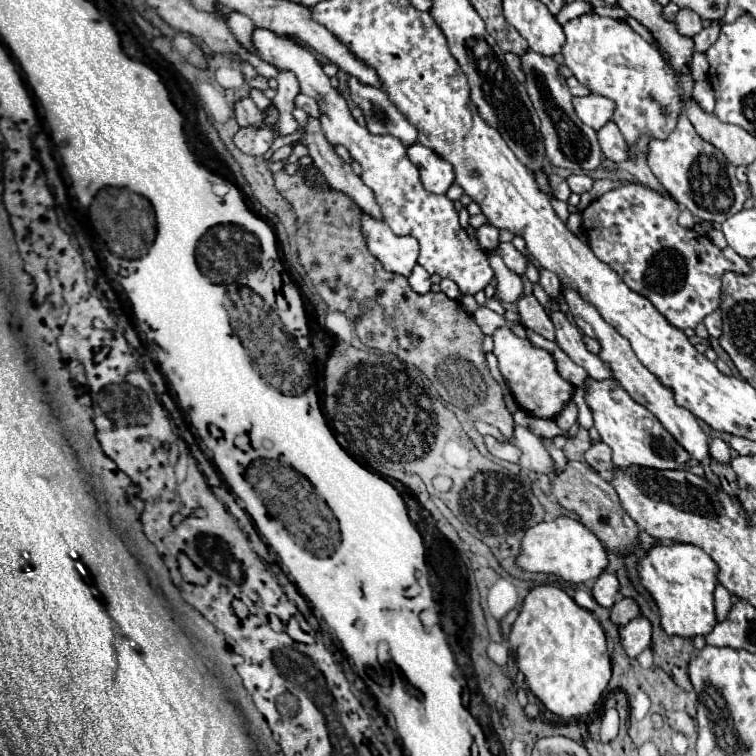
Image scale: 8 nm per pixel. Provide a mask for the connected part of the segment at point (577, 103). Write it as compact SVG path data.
M595 94L573 98L573 106L575 106L577 116L595 130L599 130L605 122L609 122L615 110L615 104L609 98L595 96Z

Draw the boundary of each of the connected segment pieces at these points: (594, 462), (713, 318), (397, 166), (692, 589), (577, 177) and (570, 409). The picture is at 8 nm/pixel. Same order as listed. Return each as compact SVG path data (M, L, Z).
M605 442L591 444L591 448L585 452L585 460L589 466L593 466L597 472L611 470L611 448Z
M719 310L711 312L711 314L703 320L703 324L707 326L707 330L709 330L709 334L711 334L713 338L719 338L719 336L721 336L721 312L719 312Z
M253 28L251 44L257 56L279 70L289 70L297 76L301 94L307 94L317 100L321 116L317 118L321 130L331 146L343 144L353 160L363 166L363 182L375 192L377 202L383 208L383 222L397 236L413 236L419 240L419 264L429 274L439 274L441 278L451 278L463 294L475 294L483 290L493 280L493 270L489 266L487 256L481 252L479 244L467 236L467 232L459 226L457 210L447 196L431 194L423 188L419 180L417 166L407 158L405 146L393 136L375 136L367 128L359 126L351 116L347 100L339 94L337 88L329 84L329 76L325 76L317 56L297 40L289 36L281 36L267 28Z
M657 542L647 550L647 554L639 558L637 574L641 578L641 584L653 596L661 626L667 634L693 638L697 634L703 636L713 630L713 626L717 624L713 608L717 566L699 546L685 542Z
M571 174L571 176L567 178L567 184L569 184L571 192L577 192L577 194L581 194L581 192L587 192L587 190L591 190L591 186L593 186L593 180L591 180L587 174Z
M569 402L569 404L563 408L563 414L559 414L559 418L557 418L555 422L557 422L559 428L565 432L565 430L571 428L571 424L575 422L575 418L577 418L577 406L575 406L575 402Z

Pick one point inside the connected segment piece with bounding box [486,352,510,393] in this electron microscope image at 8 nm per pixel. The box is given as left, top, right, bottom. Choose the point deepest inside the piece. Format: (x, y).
(492, 362)

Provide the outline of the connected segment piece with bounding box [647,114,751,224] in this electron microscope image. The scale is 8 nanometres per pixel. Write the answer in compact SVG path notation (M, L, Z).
M685 114L679 116L677 128L669 134L667 140L649 142L647 164L657 176L661 186L671 194L677 204L683 204L695 218L721 224L729 216L737 214L747 198L751 196L749 188L735 178L735 166L723 156L723 152L709 142L705 142L689 122Z

